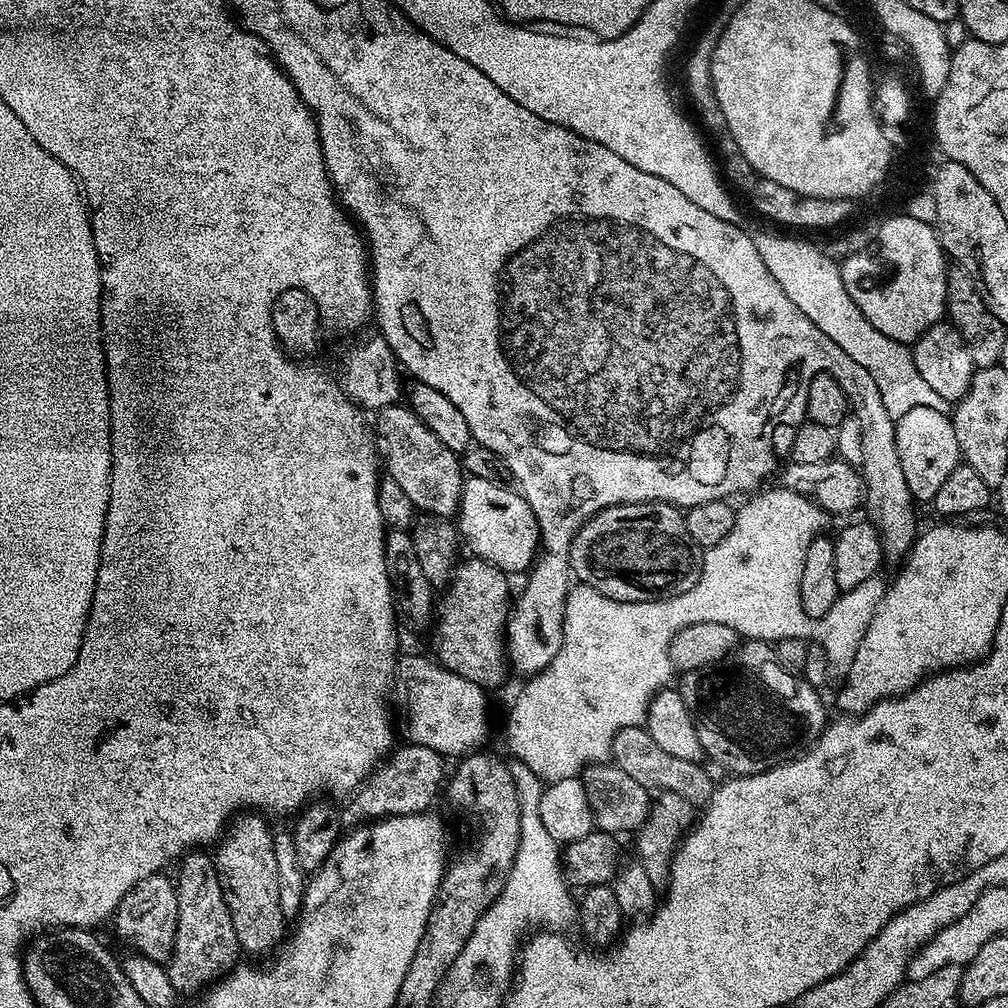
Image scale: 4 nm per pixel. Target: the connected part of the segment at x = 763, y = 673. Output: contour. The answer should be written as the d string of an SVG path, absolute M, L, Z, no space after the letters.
M745 639L737 643L734 651L711 670L699 668L683 673L682 680L685 680L682 695L696 717L704 756L738 776L753 776L775 764L793 759L805 746L816 743L830 720L820 692L806 679L789 675L763 640Z

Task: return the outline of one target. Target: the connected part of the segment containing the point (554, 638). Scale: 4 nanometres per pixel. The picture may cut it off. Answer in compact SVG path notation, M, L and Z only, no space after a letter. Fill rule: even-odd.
M533 563L527 573L528 581L524 584L524 589L520 592L520 597L515 597L514 607L508 617L506 629L506 656L511 667L520 672L525 672L525 677L531 678L538 672L543 672L562 646L562 634L564 633L564 601L568 599L570 591L569 577L552 576L552 568L548 564Z

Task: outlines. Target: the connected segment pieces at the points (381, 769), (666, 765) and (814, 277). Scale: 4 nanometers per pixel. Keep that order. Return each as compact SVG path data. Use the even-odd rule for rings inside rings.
M409 742L402 744L401 748L399 745L399 747L377 767L376 771L373 772L355 792L351 793L349 800L352 801L349 802L348 808L341 807L339 809L338 815L340 823L345 829L351 830L365 822L375 822L381 818L390 816L419 816L427 813L429 809L431 809L428 807L431 806L432 799L436 796L436 791L438 791L439 788L441 791L442 781L445 779L443 764L445 761L439 753L424 745Z
M647 727L623 728L614 734L612 739L611 763L615 764L634 782L638 782L643 788L649 790L659 790L678 794L681 798L686 798L694 806L700 806L707 801L714 791L714 783L708 777L708 772L703 768L703 763L686 758L674 758L674 754L662 750L654 738L650 738Z
M772 232L751 233L753 242L758 246L758 254L762 262L766 262L766 270L774 274L774 278L786 290L786 296L836 343L841 353L845 352L860 368L865 368L872 375L875 395L886 406L893 420L898 421L904 414L915 407L932 407L940 412L945 411L946 402L942 394L936 391L918 374L918 366L914 366L911 347L899 344L894 338L886 338L858 310L858 306L850 298L846 286L842 282L840 264L826 256L819 247L807 244L804 240L791 240L788 236L775 236Z

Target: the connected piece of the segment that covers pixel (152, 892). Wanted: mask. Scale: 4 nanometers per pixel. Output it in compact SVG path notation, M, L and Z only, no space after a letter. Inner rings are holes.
M157 874L139 880L126 894L126 898L122 898L114 913L116 932L132 947L129 949L135 955L145 956L159 964L164 964L171 958L178 910L176 885L166 877L167 875Z

